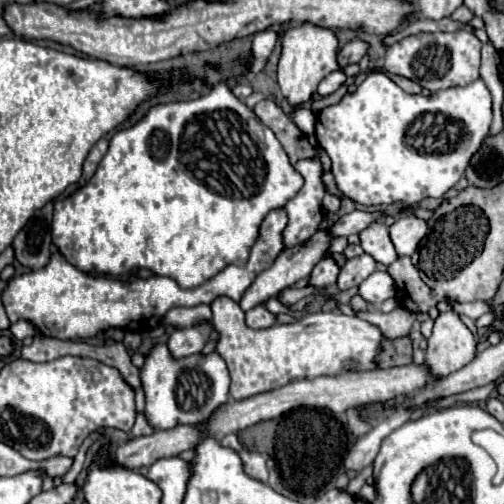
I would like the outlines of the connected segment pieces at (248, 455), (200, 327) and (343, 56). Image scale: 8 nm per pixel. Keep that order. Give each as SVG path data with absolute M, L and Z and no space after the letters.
M240 449L238 455L242 457L242 463L244 463L244 471L258 479L258 481L268 481L268 469L266 469L266 457L260 455L260 453L252 453L252 451L246 451L246 449Z
M210 321L196 323L186 329L176 329L170 333L168 347L174 353L174 357L188 357L192 353L200 353L212 331L214 331L214 327Z
M352 39L352 41L348 41L344 47L342 47L342 51L338 53L338 63L344 67L344 65L348 65L348 63L360 63L360 59L366 55L366 51L368 51L368 43L366 41L362 41L362 39Z

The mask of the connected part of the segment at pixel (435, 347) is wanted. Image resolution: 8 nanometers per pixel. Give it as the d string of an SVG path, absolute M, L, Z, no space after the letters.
M446 311L434 319L434 329L428 339L426 365L434 369L436 377L446 377L476 355L476 339L472 331L462 323L458 313Z

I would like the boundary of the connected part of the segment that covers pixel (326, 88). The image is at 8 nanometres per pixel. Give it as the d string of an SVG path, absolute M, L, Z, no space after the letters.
M334 71L334 73L326 75L320 81L320 85L318 85L318 95L330 95L330 93L334 93L344 81L346 81L346 75L342 71Z

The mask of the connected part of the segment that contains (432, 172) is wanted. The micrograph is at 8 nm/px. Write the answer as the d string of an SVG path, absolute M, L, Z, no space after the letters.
M374 71L354 93L346 93L340 103L324 107L316 115L316 139L332 161L332 173L344 197L366 207L394 201L414 205L426 197L444 197L444 193L458 183L470 157L478 151L478 145L482 145L482 137L490 131L490 123L492 99L482 79L474 81L474 85L424 97L404 93L386 73Z

